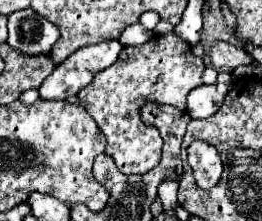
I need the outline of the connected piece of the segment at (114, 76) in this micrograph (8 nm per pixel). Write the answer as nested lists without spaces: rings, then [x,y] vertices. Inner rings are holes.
[[[175,34],[155,36],[141,46],[125,46],[113,66],[97,74],[85,90],[77,94],[81,106],[97,122],[107,138],[105,154],[109,154],[123,174],[144,174],[161,158],[161,138],[141,120],[141,108],[147,102],[169,104],[179,110],[187,106],[187,94],[201,84],[205,64],[193,56],[191,46]]]

